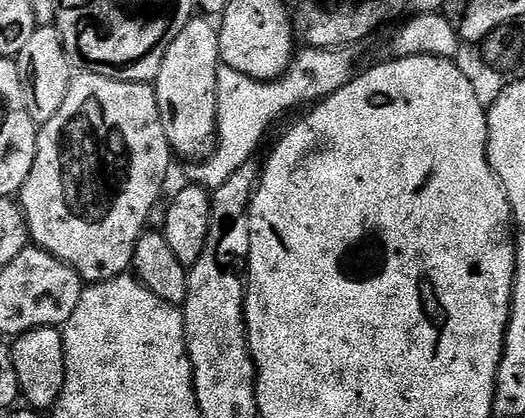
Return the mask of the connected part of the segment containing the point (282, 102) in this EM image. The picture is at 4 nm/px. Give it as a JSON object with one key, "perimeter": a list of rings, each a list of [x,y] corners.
{"perimeter":[[[305,46],[304,51],[297,50],[282,75],[276,79],[262,80],[246,77],[246,73],[238,73],[238,69],[230,69],[221,66],[218,73],[218,93],[216,94],[216,138],[214,140],[214,150],[211,155],[203,161],[196,161],[191,164],[188,175],[193,184],[203,187],[205,190],[213,191],[222,186],[227,178],[232,177],[242,165],[253,160],[252,153],[256,146],[264,139],[264,134],[268,131],[268,126],[275,121],[279,115],[284,115],[287,111],[292,111],[295,107],[300,107],[303,103],[307,105],[323,101],[328,96],[338,93],[354,78],[352,71],[352,55],[348,49],[329,49],[326,47]]]}

